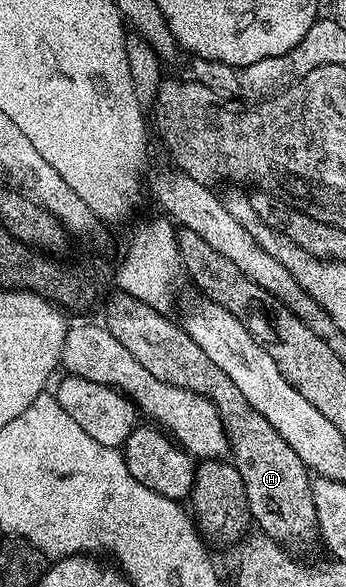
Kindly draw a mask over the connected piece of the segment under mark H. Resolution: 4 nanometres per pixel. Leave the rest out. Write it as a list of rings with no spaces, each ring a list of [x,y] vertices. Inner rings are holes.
[[[119,291],[106,304],[106,320],[104,326],[132,353],[132,358],[150,371],[160,382],[168,382],[168,386],[180,386],[180,390],[192,390],[204,398],[208,398],[216,406],[230,439],[232,463],[240,470],[240,478],[244,478],[244,490],[248,494],[250,519],[258,524],[263,533],[290,550],[298,550],[301,544],[310,544],[319,539],[318,519],[314,505],[312,476],[306,464],[300,462],[296,450],[268,426],[268,418],[248,406],[248,398],[240,394],[240,390],[232,383],[232,378],[192,342],[185,327],[173,324],[170,316],[156,311],[136,297]]]

